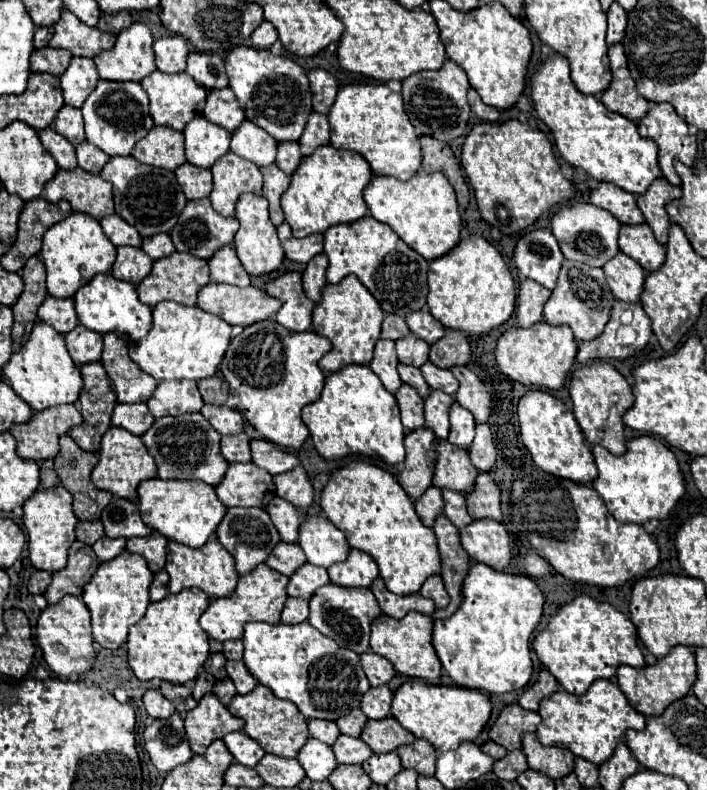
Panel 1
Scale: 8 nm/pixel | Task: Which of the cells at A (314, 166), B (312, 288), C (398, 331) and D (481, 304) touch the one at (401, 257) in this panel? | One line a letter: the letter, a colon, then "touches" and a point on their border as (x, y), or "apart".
A: touches (345, 222)
B: touches (326, 267)
C: touches (395, 313)
D: touches (426, 284)

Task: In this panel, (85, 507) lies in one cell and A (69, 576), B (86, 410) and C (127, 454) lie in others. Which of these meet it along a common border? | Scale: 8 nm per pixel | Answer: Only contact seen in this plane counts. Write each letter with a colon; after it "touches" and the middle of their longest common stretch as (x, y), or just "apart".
A: apart
B: touches (78, 445)
C: touches (93, 482)

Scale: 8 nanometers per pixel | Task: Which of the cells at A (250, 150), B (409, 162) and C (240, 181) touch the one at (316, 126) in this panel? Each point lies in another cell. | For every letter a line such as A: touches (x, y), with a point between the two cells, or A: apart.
A: apart
B: touches (329, 128)
C: apart

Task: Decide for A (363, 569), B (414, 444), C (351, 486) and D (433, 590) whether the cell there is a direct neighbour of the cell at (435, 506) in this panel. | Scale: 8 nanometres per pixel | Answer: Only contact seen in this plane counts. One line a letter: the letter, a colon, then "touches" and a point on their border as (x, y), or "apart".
A: apart
B: touches (422, 493)
C: touches (419, 517)
D: apart

